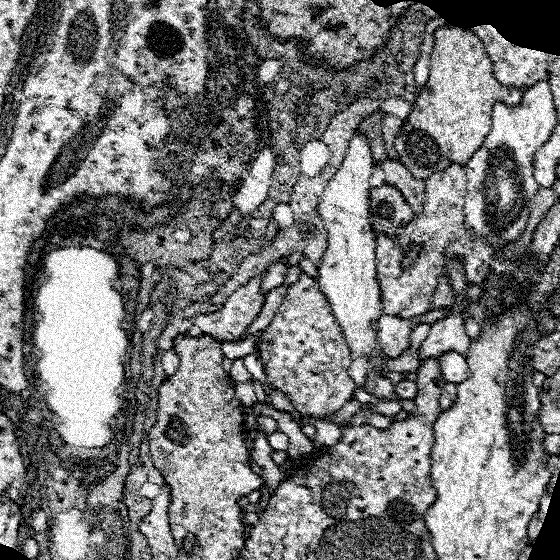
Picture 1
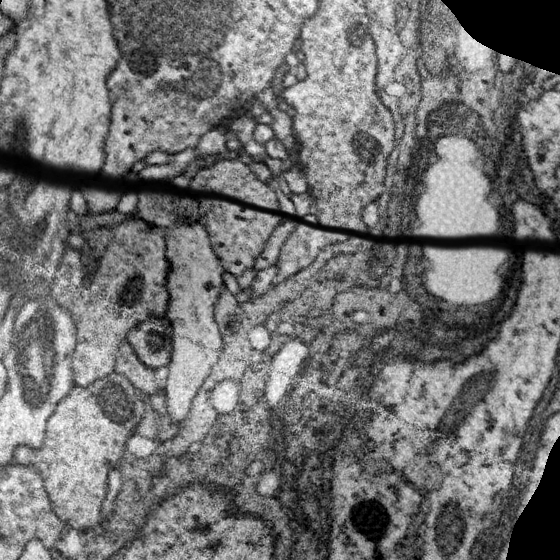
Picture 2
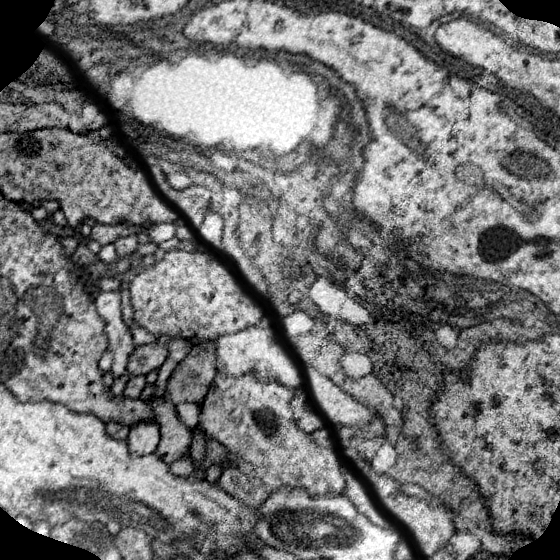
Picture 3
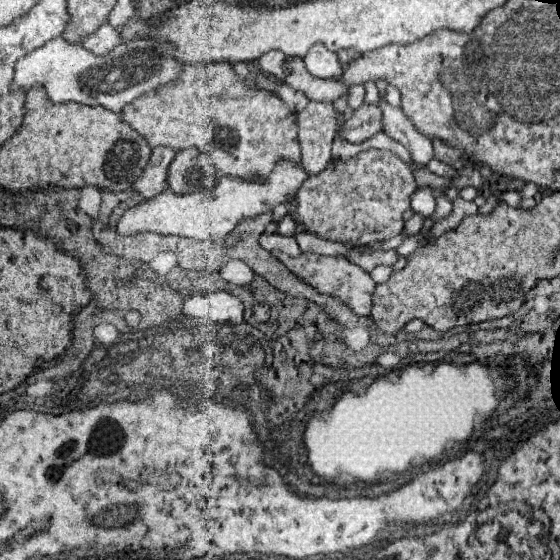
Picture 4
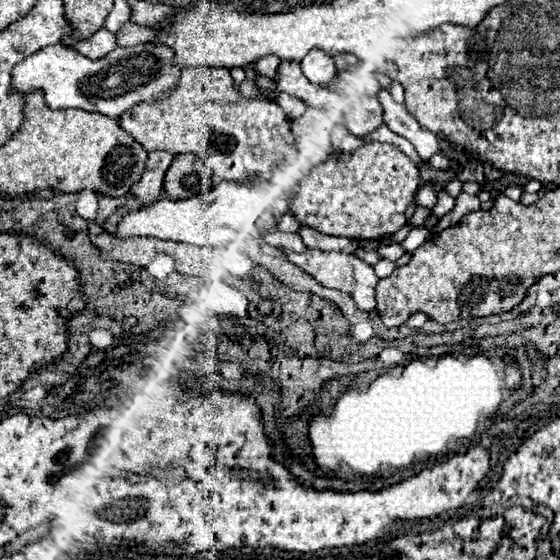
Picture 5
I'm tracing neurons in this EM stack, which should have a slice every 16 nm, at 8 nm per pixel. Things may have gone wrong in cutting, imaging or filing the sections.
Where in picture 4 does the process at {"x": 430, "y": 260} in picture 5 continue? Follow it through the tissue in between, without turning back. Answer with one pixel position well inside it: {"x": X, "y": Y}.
{"x": 482, "y": 271}

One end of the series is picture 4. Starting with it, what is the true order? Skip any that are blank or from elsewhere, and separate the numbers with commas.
4, 5, 3, 2, 1

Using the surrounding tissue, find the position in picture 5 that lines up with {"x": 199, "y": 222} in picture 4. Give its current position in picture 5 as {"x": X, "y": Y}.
{"x": 196, "y": 228}

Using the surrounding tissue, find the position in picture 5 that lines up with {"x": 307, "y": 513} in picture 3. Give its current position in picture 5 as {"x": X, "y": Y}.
{"x": 138, "y": 86}

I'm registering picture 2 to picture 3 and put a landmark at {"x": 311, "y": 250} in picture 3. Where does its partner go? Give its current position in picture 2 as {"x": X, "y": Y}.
{"x": 335, "y": 332}

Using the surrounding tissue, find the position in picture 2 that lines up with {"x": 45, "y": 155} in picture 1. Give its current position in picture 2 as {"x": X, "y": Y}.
{"x": 494, "y": 403}

